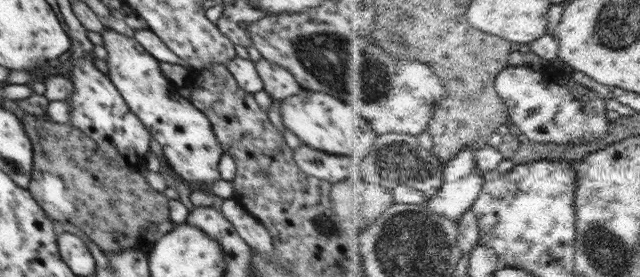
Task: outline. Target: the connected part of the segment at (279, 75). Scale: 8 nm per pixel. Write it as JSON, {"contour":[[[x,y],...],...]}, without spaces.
{"contour":[[[263,58],[254,62],[254,66],[264,83],[264,90],[273,100],[282,100],[301,91],[297,80],[284,67]]]}

